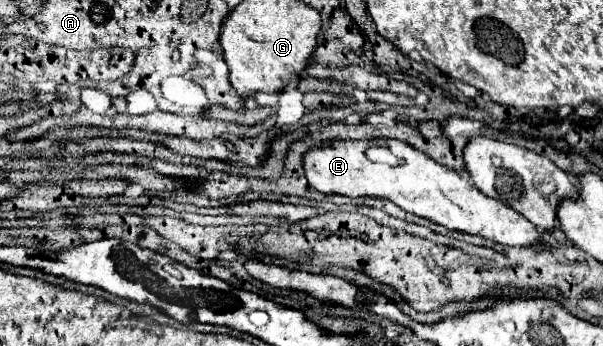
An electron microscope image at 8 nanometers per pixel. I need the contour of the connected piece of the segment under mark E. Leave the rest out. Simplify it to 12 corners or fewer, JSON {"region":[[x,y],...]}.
{"region":[[401,140],[305,154],[323,194],[385,198],[447,230],[529,248],[541,232]]}

